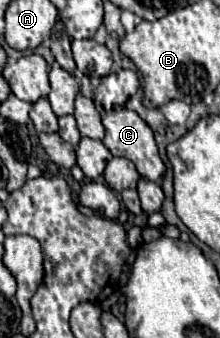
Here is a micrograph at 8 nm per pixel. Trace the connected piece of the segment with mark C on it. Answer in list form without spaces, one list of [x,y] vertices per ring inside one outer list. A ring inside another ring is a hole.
[[[118,107],[114,109],[112,113],[108,113],[104,119],[102,119],[104,127],[106,127],[106,137],[104,137],[104,145],[110,149],[112,155],[116,157],[128,157],[134,161],[138,173],[150,181],[160,181],[164,171],[166,171],[166,165],[162,163],[160,159],[160,153],[158,153],[158,145],[156,145],[156,139],[154,139],[154,131],[150,129],[150,125],[136,113],[136,111],[130,111],[126,107]]]

